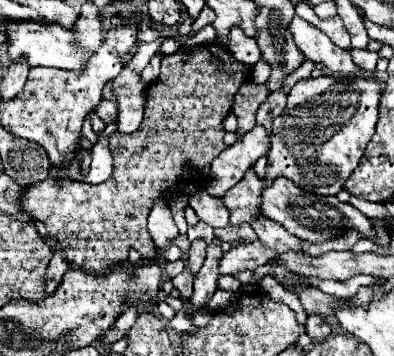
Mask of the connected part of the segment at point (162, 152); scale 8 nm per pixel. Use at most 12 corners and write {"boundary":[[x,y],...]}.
{"boundary":[[218,45],[162,59],[110,179],[22,197],[70,265],[154,259],[146,219],[200,183],[250,67]]}

